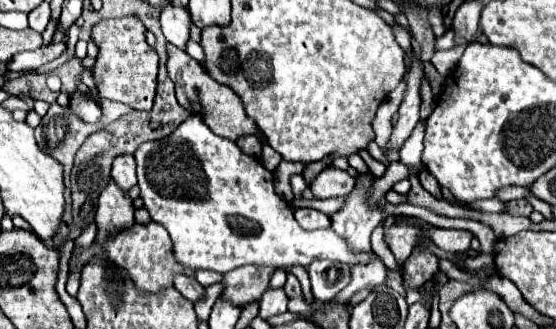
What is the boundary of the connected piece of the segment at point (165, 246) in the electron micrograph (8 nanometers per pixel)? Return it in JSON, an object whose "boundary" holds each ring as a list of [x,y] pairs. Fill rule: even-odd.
{"boundary":[[[155,222],[149,224],[135,224],[131,230],[119,232],[113,240],[109,240],[105,246],[91,246],[89,250],[83,252],[81,264],[87,264],[97,250],[105,250],[109,254],[109,260],[113,260],[117,266],[127,270],[127,274],[135,280],[137,288],[143,292],[159,292],[165,286],[171,286],[171,276],[175,272],[183,272],[179,264],[175,264],[175,258],[171,256],[171,238],[169,232]]]}

